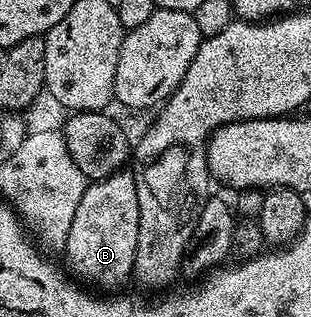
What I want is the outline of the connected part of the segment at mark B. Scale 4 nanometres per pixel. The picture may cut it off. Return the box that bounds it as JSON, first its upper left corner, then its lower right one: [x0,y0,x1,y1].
[62,171,138,291]

